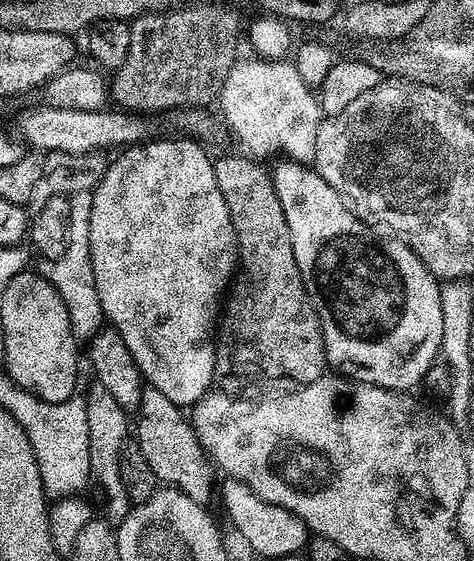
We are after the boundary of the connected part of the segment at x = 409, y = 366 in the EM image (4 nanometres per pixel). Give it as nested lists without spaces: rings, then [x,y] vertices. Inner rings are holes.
[[[282,160],[278,167],[273,167],[272,177],[276,196],[280,196],[280,208],[284,208],[284,216],[288,220],[288,232],[292,236],[292,252],[296,256],[296,264],[302,273],[302,279],[306,285],[308,296],[318,313],[318,319],[322,325],[322,335],[326,341],[326,360],[331,371],[337,372],[341,377],[351,380],[361,380],[379,386],[385,390],[413,391],[414,385],[421,383],[426,373],[439,357],[442,343],[446,337],[444,321],[441,315],[441,292],[439,279],[431,274],[430,269],[424,265],[399,238],[389,237],[379,232],[375,227],[366,225],[355,216],[345,198],[341,198],[328,184],[318,175],[318,171],[301,162]]]

